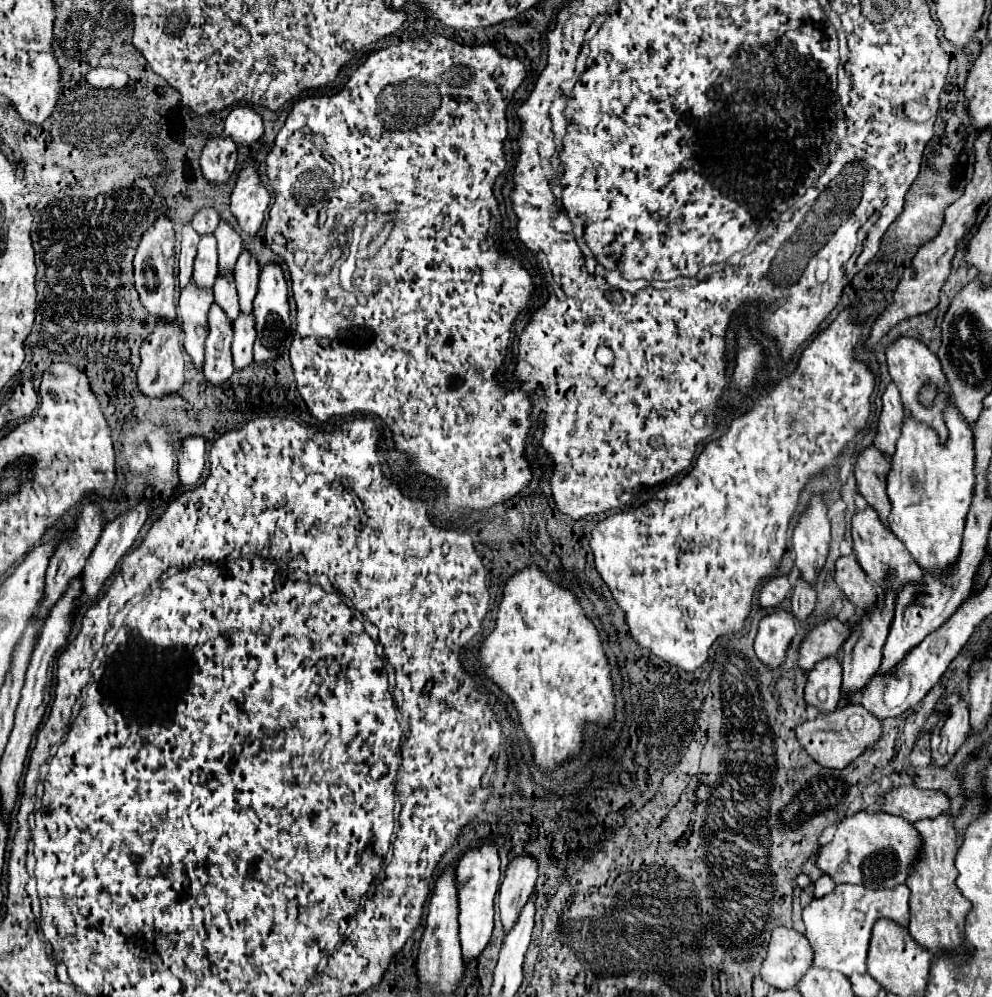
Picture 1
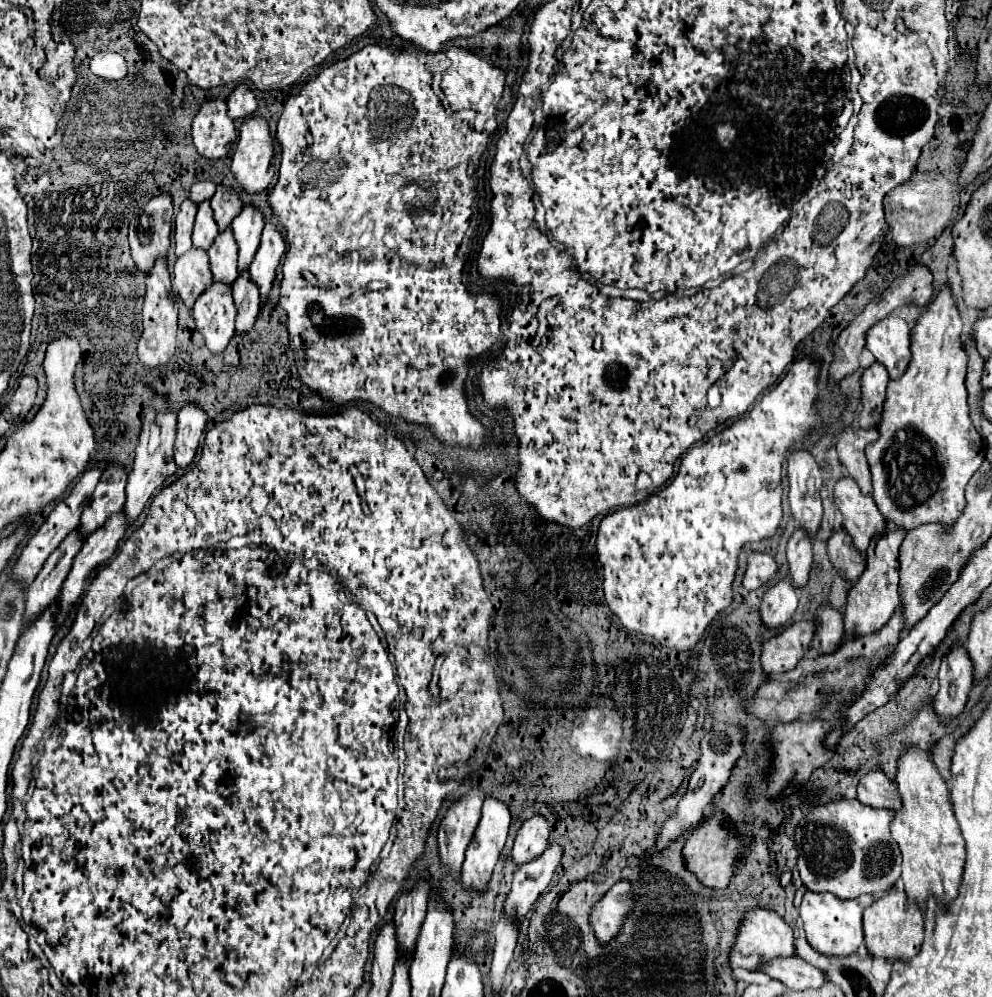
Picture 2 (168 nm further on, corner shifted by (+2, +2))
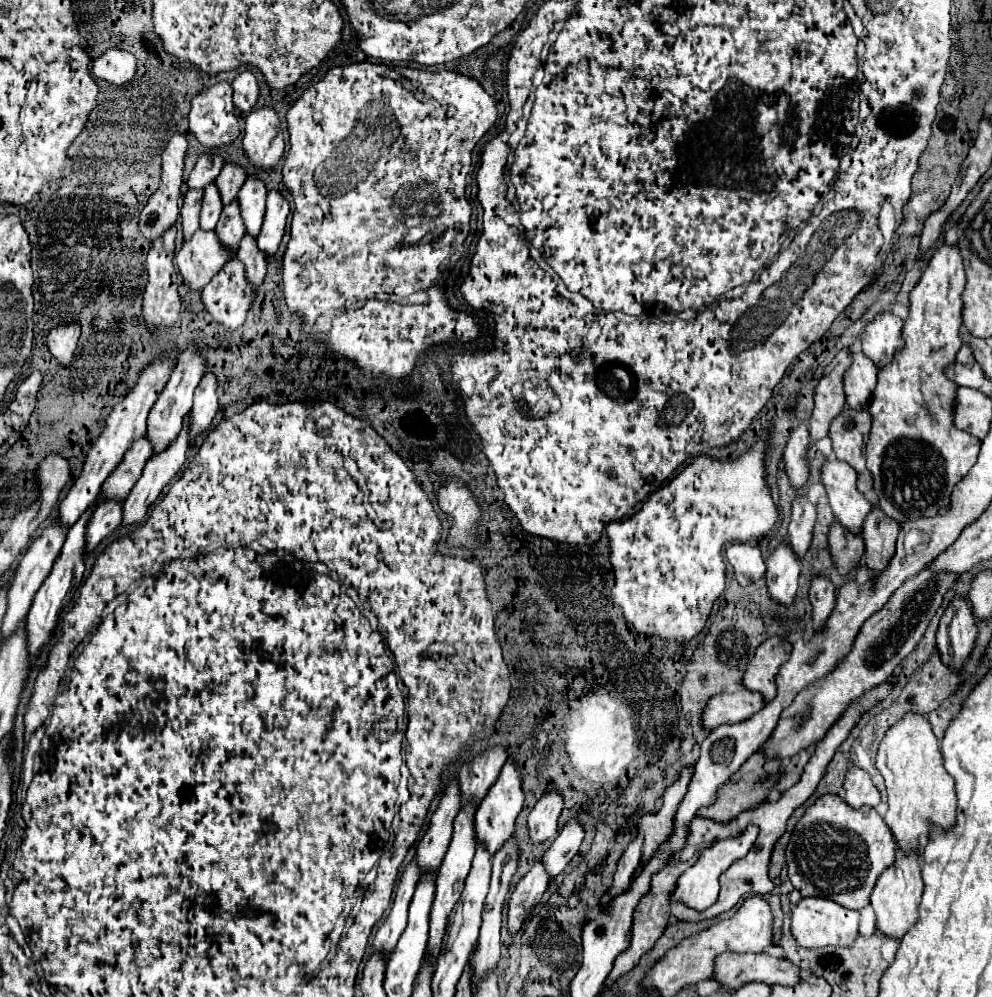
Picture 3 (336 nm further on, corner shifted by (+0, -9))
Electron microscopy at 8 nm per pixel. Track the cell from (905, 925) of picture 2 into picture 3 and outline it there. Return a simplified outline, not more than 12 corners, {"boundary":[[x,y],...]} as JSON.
{"boundary":[[898,850],[870,896],[876,930],[900,938],[918,922],[920,856]]}

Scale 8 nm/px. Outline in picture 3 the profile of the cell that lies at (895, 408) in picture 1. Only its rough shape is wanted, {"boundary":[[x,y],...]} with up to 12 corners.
{"boundary":[[860,350],[844,376],[846,404],[868,408],[878,368]]}

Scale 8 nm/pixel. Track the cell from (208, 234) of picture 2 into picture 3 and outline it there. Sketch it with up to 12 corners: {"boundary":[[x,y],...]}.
{"boundary":[[218,188],[204,190],[200,228],[214,230],[222,212]]}

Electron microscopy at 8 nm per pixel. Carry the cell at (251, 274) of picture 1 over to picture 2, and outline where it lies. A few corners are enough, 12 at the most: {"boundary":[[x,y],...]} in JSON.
{"boundary":[[244,203],[232,221],[240,269],[260,245],[264,213]]}

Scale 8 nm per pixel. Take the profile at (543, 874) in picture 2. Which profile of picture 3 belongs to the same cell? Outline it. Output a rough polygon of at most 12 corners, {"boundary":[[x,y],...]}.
{"boundary":[[568,820],[542,856],[550,880],[576,856],[584,830]]}

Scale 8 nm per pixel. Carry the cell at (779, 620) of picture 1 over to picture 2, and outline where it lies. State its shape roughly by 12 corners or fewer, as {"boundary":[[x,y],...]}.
{"boundary":[[790,577],[772,585],[760,605],[768,627],[784,625],[798,605]]}

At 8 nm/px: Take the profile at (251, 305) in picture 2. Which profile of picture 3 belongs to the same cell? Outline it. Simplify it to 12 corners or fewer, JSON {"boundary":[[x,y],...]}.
{"boundary":[[250,236],[240,242],[238,260],[246,280],[258,288],[266,278],[266,258]]}

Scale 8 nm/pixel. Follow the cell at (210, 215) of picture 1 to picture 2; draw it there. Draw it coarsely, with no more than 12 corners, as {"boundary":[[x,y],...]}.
{"boundary":[[200,179],[190,187],[192,201],[212,199],[216,185]]}

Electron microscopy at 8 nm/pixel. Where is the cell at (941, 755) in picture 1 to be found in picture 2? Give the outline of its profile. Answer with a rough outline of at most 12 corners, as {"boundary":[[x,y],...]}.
{"boundary":[[958,643],[940,665],[934,709],[942,721],[964,711],[972,661]]}

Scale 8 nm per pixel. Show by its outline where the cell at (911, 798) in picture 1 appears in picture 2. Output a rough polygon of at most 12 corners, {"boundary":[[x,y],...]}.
{"boundary":[[880,769],[858,781],[858,801],[900,809],[896,785]]}

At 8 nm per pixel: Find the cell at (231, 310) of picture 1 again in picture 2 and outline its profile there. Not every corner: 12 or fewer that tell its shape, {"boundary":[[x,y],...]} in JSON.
{"boundary":[[230,225],[216,235],[208,257],[214,281],[232,285],[238,245]]}

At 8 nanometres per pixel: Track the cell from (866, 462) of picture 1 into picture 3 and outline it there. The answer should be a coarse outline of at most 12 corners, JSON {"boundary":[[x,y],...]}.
{"boundary":[[846,408],[830,424],[838,460],[858,474],[858,490],[872,490],[866,468],[868,410]]}

